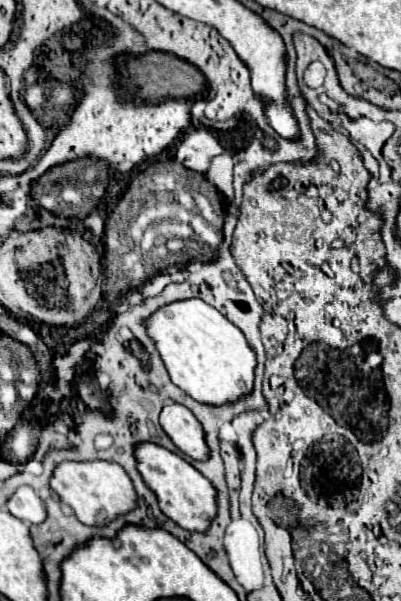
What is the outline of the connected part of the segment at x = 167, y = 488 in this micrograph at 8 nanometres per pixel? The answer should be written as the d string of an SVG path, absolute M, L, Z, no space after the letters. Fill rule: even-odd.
M154 442L136 444L134 458L144 484L156 494L160 510L170 520L190 532L204 532L210 526L210 518L216 516L216 490L190 462Z

